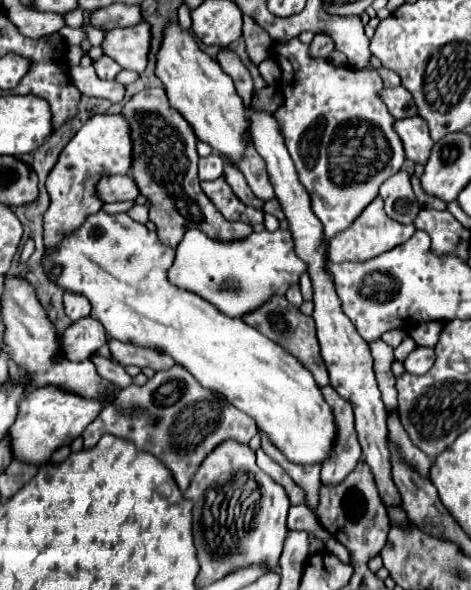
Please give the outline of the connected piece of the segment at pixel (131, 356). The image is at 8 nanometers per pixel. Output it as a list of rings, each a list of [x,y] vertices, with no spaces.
[[[109,340],[107,342],[109,350],[111,350],[111,356],[127,366],[127,364],[135,364],[139,368],[143,366],[151,366],[153,370],[163,370],[163,368],[169,368],[173,364],[171,356],[167,354],[157,354],[155,350],[151,348],[141,348],[133,342],[121,342],[121,340]]]

